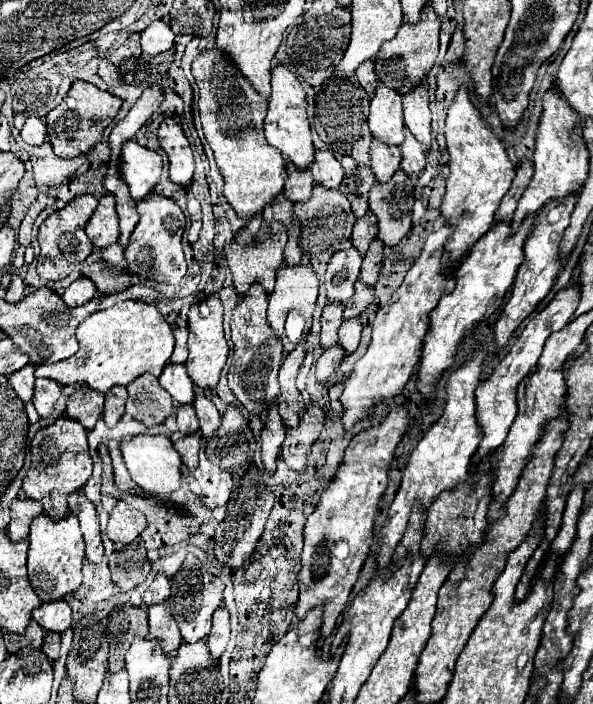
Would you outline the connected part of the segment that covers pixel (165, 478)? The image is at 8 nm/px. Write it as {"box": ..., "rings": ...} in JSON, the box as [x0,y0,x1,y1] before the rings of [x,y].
{"box":[119,434,181,498],"rings":[[[165,434],[127,436],[121,440],[119,448],[121,448],[125,466],[133,478],[133,482],[141,490],[149,492],[151,496],[165,498],[165,496],[171,496],[171,492],[175,492],[179,488],[179,484],[181,484],[181,458]]]}

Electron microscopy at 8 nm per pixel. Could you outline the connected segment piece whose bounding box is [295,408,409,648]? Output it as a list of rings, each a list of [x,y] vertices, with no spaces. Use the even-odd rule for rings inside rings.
[[[395,408],[387,414],[387,420],[381,426],[369,428],[355,436],[349,448],[345,450],[345,460],[339,466],[335,480],[323,492],[315,512],[307,518],[295,616],[297,620],[303,620],[311,608],[315,606],[323,608],[323,624],[317,648],[321,648],[325,638],[333,632],[337,616],[343,612],[351,588],[357,582],[359,570],[369,554],[373,522],[389,480],[387,470],[393,460],[393,452],[407,430],[407,424],[409,424],[407,410]]]

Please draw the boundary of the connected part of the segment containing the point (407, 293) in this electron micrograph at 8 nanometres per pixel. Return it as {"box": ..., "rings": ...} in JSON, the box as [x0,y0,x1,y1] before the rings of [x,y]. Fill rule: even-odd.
{"box":[341,226,455,432],"rings":[[[449,226],[439,228],[427,238],[421,250],[421,256],[413,262],[403,284],[397,288],[391,300],[383,306],[383,310],[377,312],[377,318],[373,322],[371,344],[365,356],[353,366],[351,374],[343,382],[341,404],[345,410],[343,412],[345,432],[349,432],[355,426],[355,422],[367,418],[377,404],[399,396],[407,380],[411,378],[419,362],[423,338],[429,330],[429,312],[437,306],[439,298],[445,292],[451,292],[455,288],[455,278],[445,278],[441,274],[441,256],[443,256],[443,246],[449,236],[449,230],[453,228]]]}

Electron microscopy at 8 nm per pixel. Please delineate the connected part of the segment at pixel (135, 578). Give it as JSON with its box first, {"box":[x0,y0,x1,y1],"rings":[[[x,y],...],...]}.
{"box":[109,542,151,590],"rings":[[[131,542],[109,556],[109,570],[113,582],[121,590],[131,590],[145,582],[151,570],[151,560],[147,558],[147,550],[141,544]]]}

